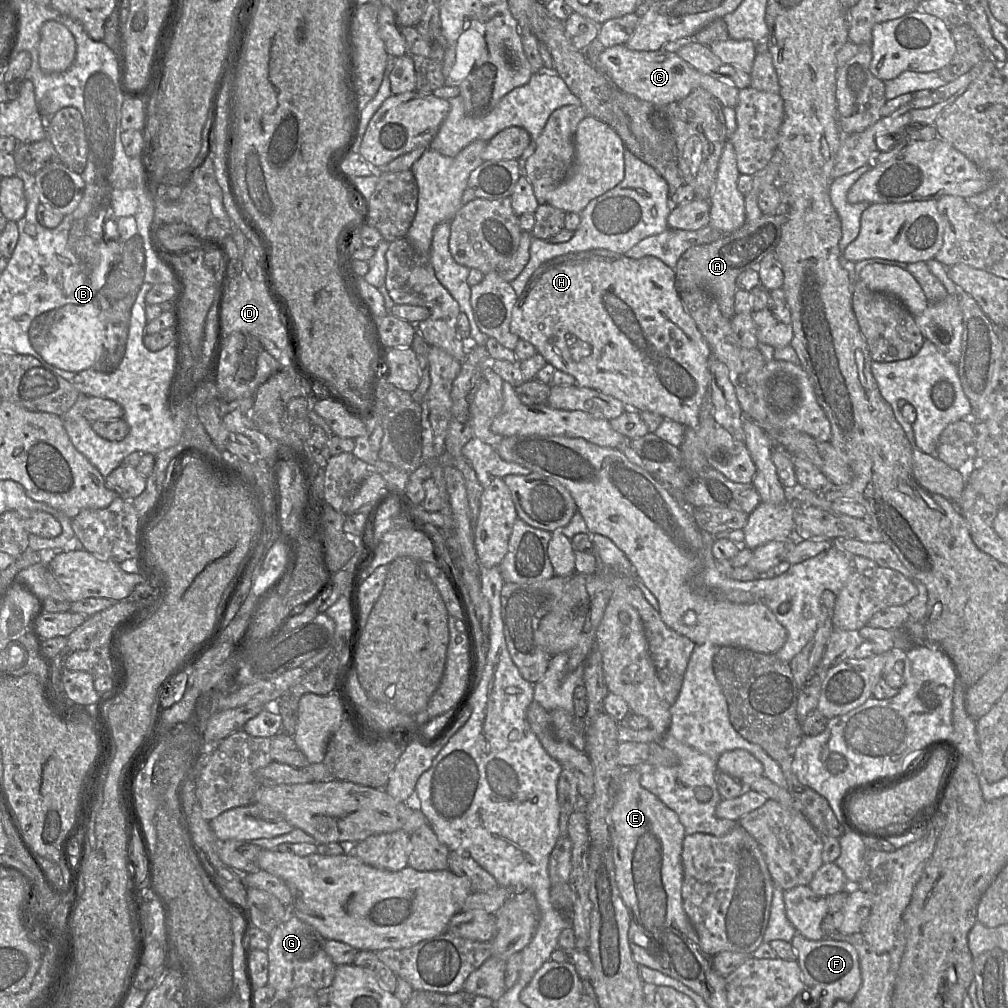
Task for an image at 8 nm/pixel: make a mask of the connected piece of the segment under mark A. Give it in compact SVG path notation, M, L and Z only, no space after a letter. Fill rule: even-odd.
M783 194L783 203L777 214L763 214L759 219L746 223L737 231L721 235L709 244L689 248L679 258L674 268L678 291L693 291L704 289L716 299L724 317L732 319L735 313L736 279L744 271L757 270L760 262L768 254L773 254L782 232L782 226L787 220L788 204Z

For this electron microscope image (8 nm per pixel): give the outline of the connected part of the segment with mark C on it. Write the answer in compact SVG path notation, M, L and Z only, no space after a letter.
M615 45L603 49L596 57L596 64L622 91L653 104L676 104L699 87L710 92L722 106L735 108L738 104L739 89L700 73L678 54L663 48L656 51L635 51L626 45Z

